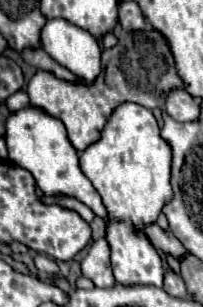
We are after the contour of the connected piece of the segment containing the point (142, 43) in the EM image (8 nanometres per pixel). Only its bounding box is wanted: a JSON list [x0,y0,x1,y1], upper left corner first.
[26,28,184,152]

